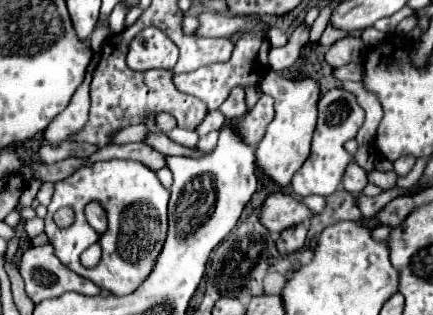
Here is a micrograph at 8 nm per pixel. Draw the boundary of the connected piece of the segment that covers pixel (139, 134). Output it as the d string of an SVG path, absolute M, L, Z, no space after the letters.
M143 124L139 126L127 126L123 130L119 130L113 136L113 144L127 144L127 142L143 142L145 140L145 132L149 132Z

